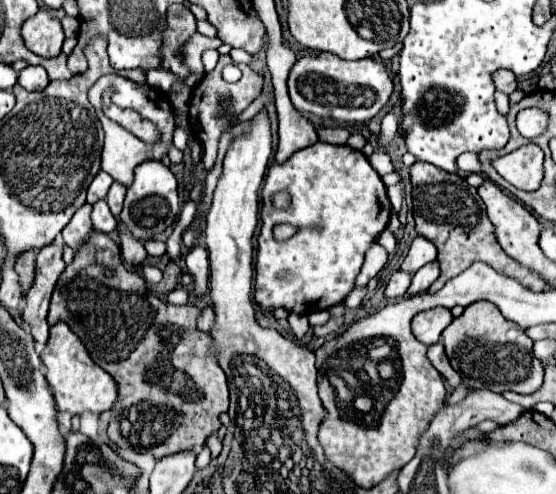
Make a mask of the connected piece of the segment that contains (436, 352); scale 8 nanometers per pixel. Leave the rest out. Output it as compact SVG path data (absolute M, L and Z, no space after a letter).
M438 342L438 344L434 344L434 346L428 348L428 358L430 358L432 366L448 380L448 384L450 384L452 388L456 388L456 386L462 382L460 374L450 366L448 356L444 354L444 344L442 344L442 342Z

